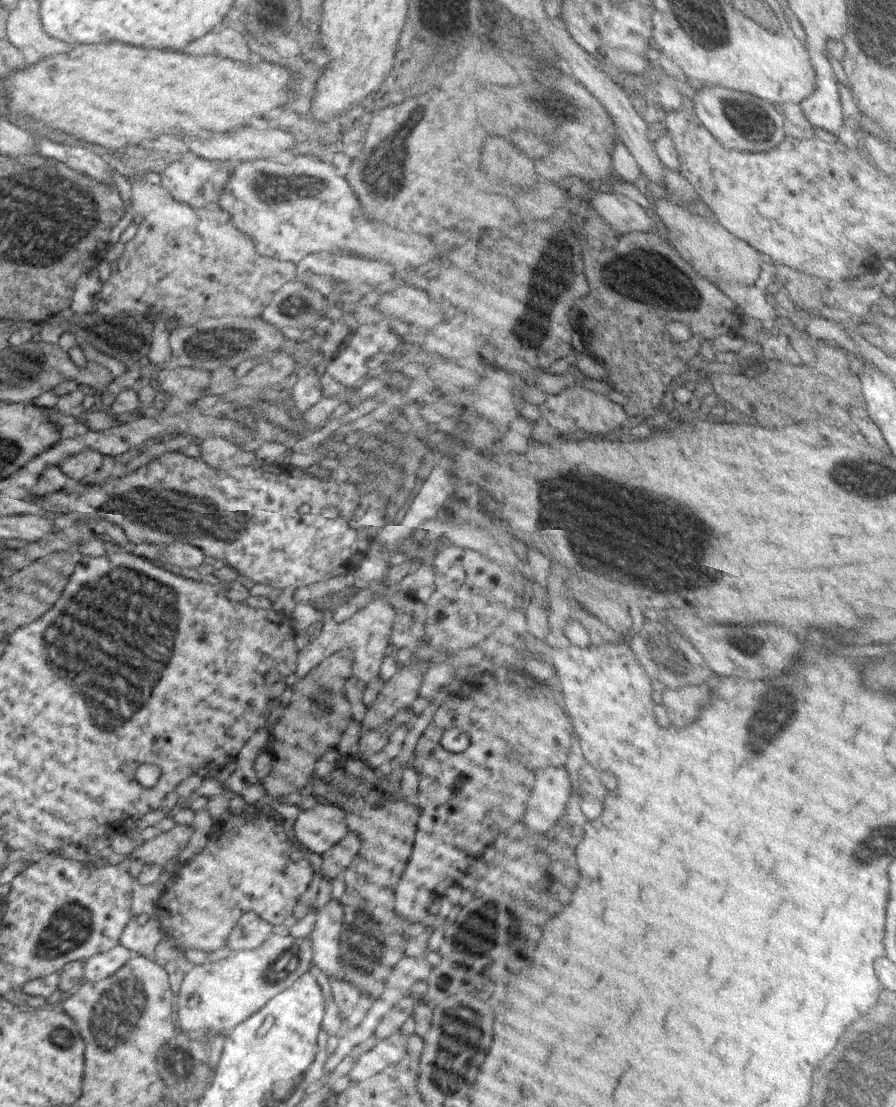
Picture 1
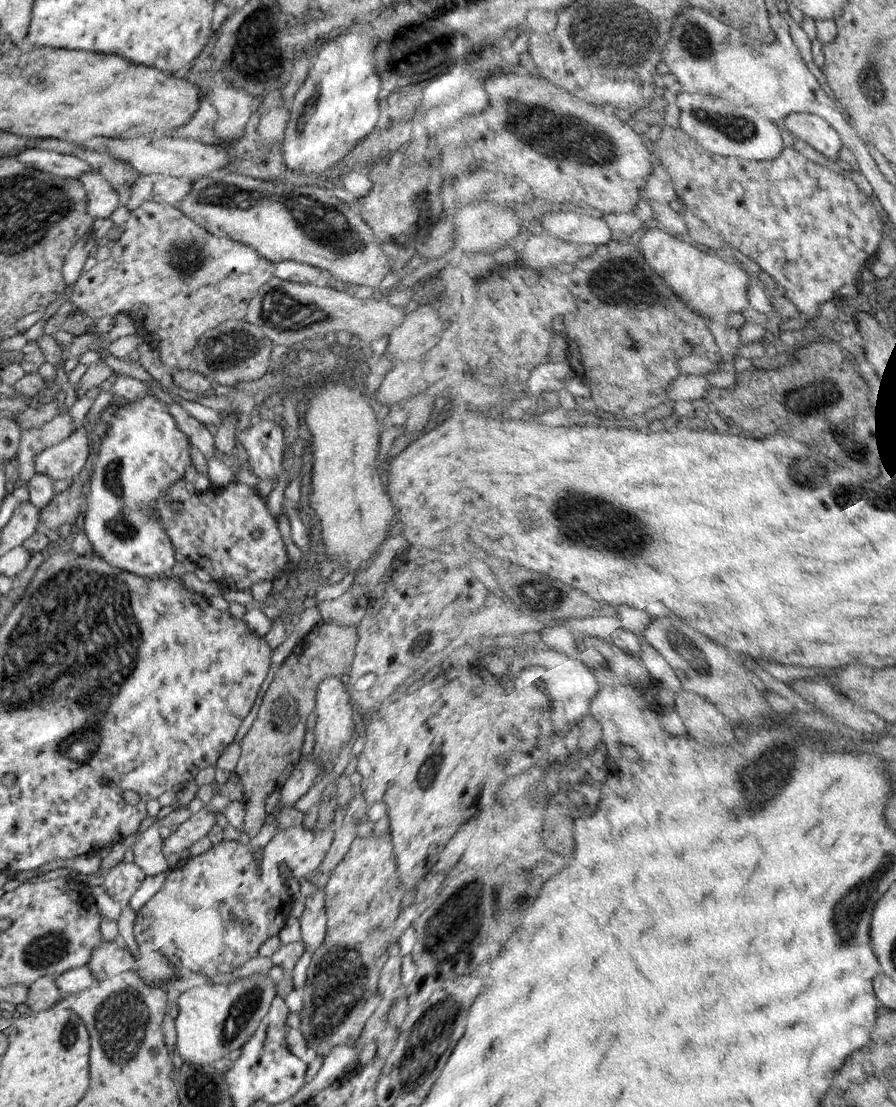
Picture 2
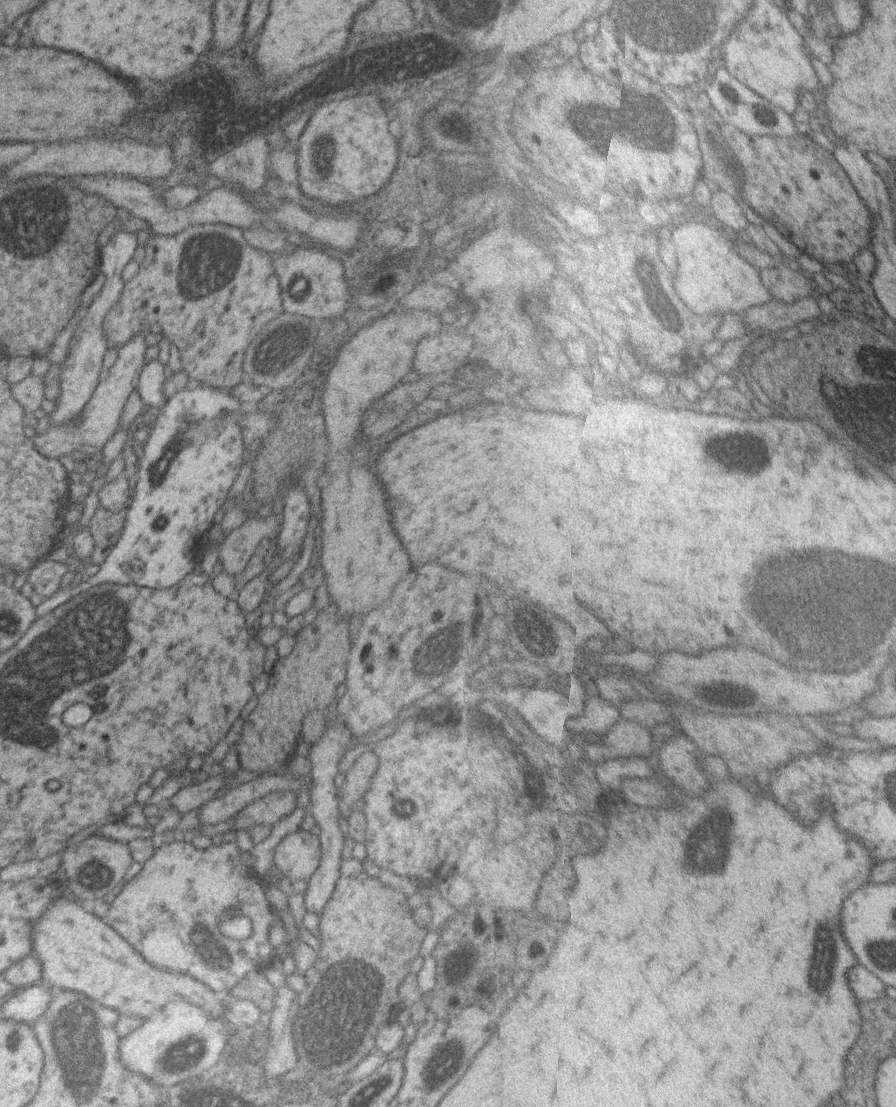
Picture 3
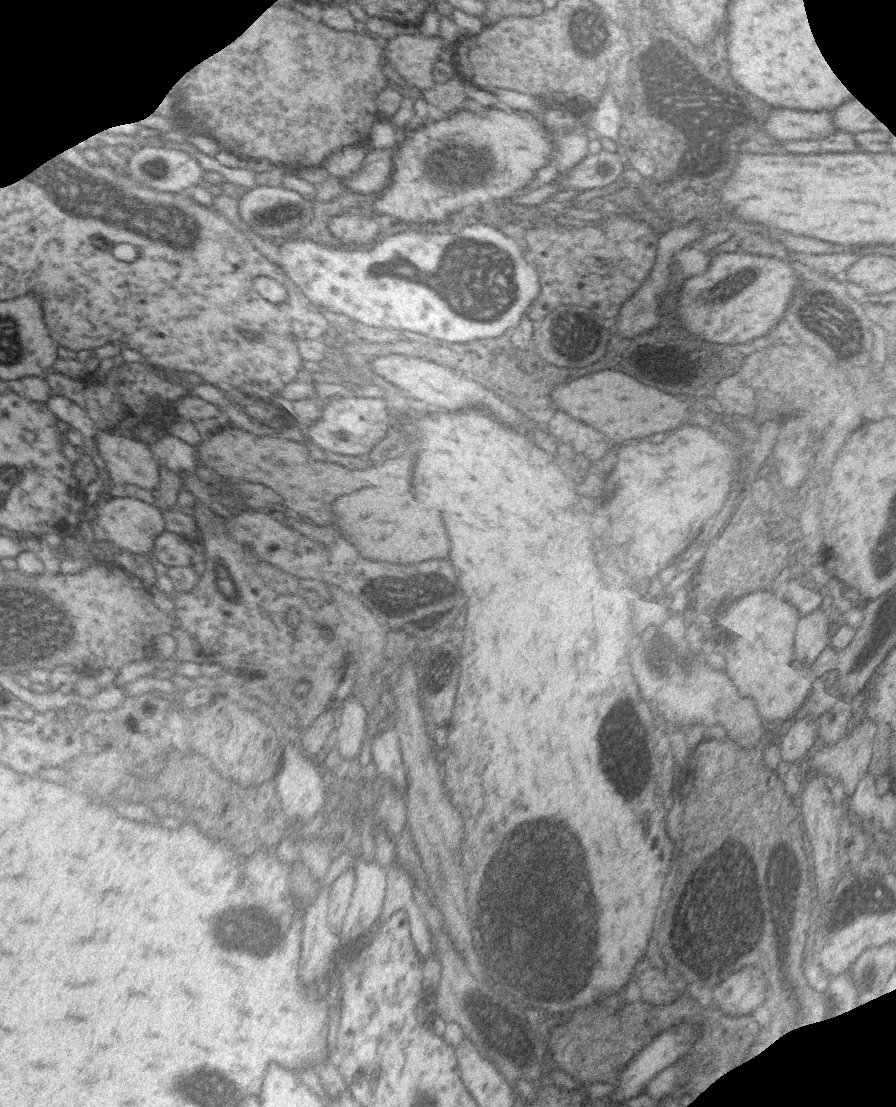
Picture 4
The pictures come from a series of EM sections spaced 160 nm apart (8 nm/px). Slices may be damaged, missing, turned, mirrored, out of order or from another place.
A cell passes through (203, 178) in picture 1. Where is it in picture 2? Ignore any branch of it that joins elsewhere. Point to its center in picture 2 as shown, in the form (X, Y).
(169, 191)

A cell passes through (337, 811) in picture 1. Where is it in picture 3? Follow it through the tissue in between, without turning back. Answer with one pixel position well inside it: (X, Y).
(298, 857)

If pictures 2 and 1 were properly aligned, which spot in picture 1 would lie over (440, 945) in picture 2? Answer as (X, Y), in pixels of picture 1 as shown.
(459, 957)

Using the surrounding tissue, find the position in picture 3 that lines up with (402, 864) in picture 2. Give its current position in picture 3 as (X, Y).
(404, 887)

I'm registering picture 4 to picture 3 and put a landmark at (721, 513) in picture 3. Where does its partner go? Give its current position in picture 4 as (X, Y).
(581, 787)

